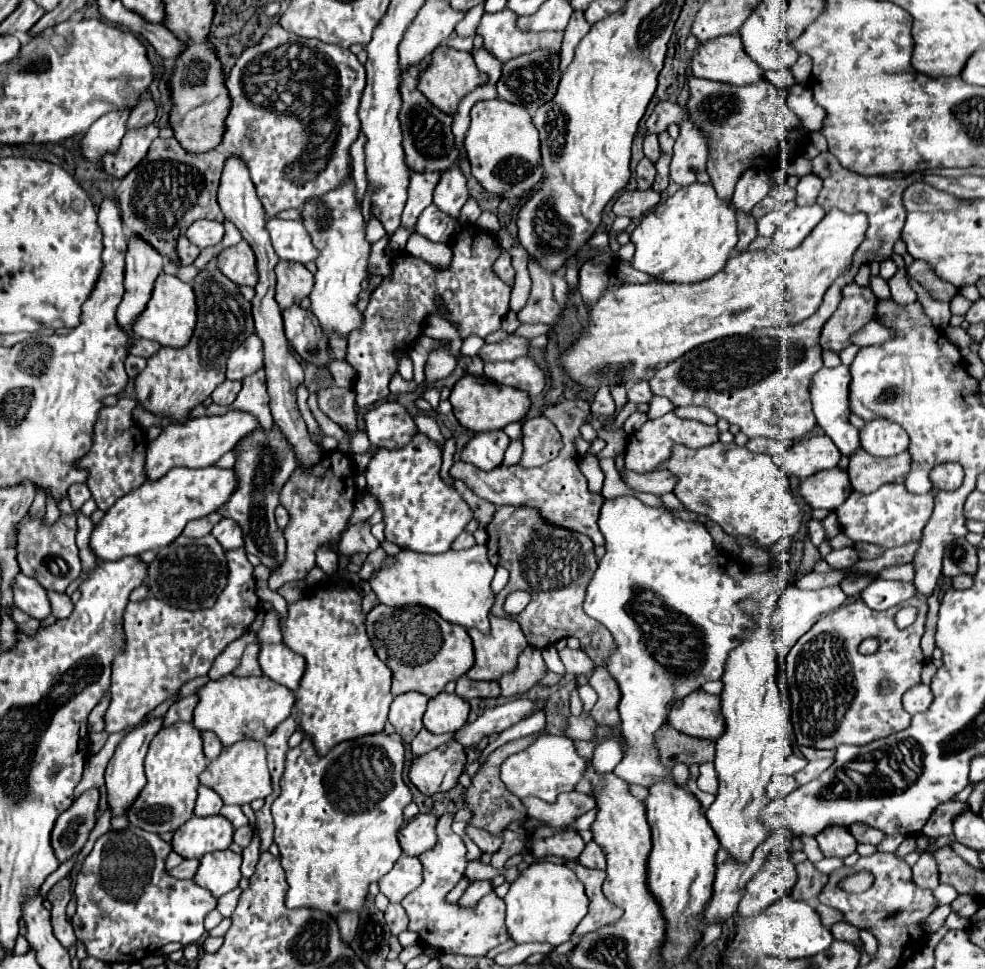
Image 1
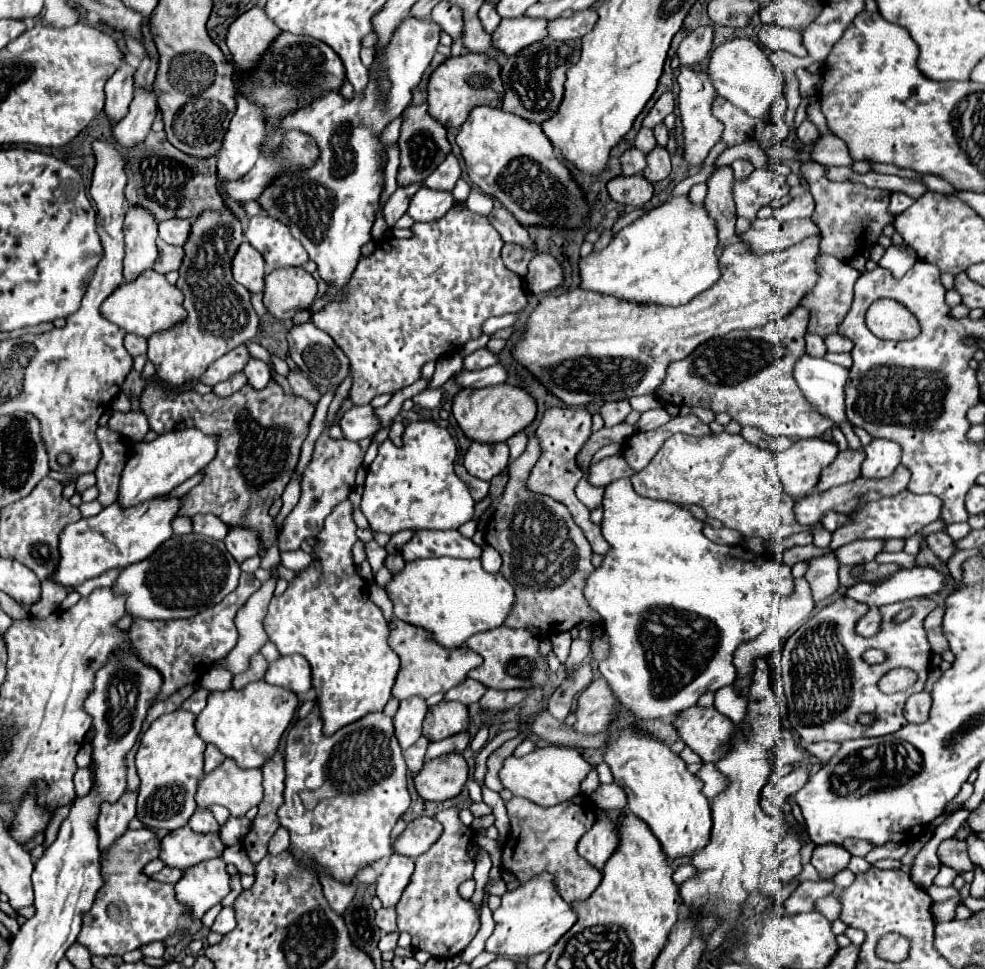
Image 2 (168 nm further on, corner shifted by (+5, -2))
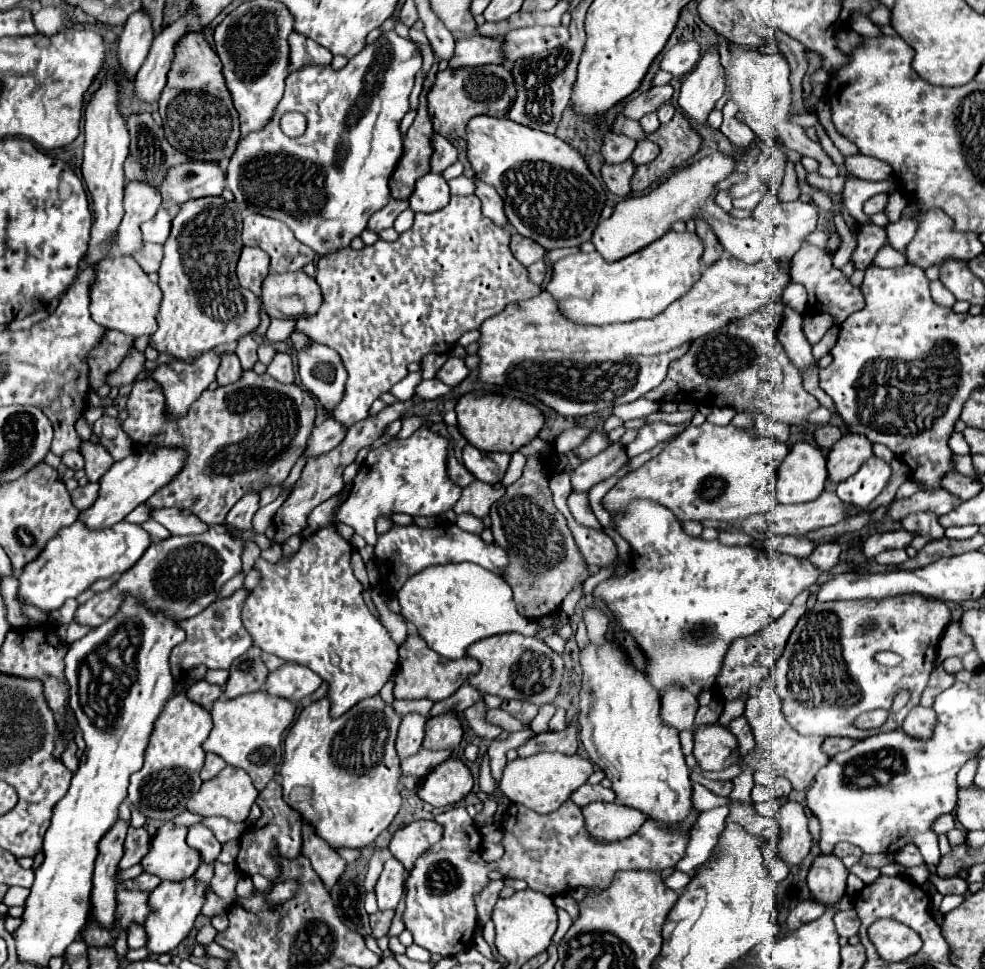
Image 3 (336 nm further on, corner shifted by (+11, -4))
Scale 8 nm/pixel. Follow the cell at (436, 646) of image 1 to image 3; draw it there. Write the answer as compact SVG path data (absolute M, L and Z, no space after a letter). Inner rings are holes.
M411 634L407 636L405 644L399 648L399 668L395 674L395 698L403 698L403 700L429 698L433 702L445 700L459 690L459 686L467 680L469 674L475 674L477 670L479 670L479 662L475 658L469 656L463 656L461 660L441 658L423 642L423 638L419 638L419 634Z

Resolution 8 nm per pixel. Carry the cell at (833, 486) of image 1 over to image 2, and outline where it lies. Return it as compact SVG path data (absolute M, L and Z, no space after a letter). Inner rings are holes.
M861 450L839 452L835 462L829 464L821 472L821 480L817 482L817 492L825 492L833 486L843 486L843 484L849 484L851 480L855 480L861 474L861 462L863 462Z

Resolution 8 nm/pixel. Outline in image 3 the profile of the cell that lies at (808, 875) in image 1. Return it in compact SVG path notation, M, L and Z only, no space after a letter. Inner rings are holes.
M815 900L801 902L795 910L791 910L791 914L787 918L787 926L789 926L789 930L797 930L799 926L803 926L807 922L817 920L823 912L825 912L825 908L821 904L817 904Z

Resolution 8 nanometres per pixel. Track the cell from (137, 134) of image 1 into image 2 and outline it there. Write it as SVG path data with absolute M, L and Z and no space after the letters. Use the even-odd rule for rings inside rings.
M137 90L127 116L113 126L113 142L117 146L123 146L125 150L131 150L135 144L139 144L139 140L145 140L155 116L157 116L155 92Z

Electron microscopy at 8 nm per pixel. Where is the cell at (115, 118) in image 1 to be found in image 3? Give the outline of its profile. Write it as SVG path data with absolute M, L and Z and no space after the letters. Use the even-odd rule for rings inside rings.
M141 8L133 12L127 18L125 30L119 38L119 64L121 64L121 70L125 70L129 78L133 78L137 70L141 68L143 60L147 58L153 38L155 38L155 30L153 30L147 10Z

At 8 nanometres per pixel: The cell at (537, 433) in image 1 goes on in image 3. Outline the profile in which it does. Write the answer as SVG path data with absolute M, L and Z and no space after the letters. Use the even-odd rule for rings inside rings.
M527 458L523 476L507 486L505 494L491 506L489 516L495 542L503 546L511 558L511 566L507 566L501 576L511 586L521 616L537 620L557 612L573 584L589 578L567 522L553 506L547 484L547 466L541 458Z

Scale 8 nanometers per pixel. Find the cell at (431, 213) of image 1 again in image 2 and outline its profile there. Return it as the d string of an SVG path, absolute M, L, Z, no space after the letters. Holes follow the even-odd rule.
M421 186L411 200L407 214L415 222L433 222L445 216L445 212L449 212L451 206L453 206L453 196L449 192L437 192Z

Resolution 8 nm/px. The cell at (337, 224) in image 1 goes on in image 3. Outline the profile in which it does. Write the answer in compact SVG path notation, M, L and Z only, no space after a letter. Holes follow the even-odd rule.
M385 32L377 42L365 46L355 58L351 58L349 64L345 68L341 68L341 70L333 70L331 64L327 64L327 66L303 66L303 68L291 72L289 78L287 78L285 96L279 102L273 118L261 130L251 132L245 138L241 138L235 154L229 160L229 166L227 166L227 186L233 192L235 202L243 204L249 212L259 212L263 216L271 216L275 220L281 220L283 224L287 224L293 230L297 240L301 240L303 244L311 246L319 256L325 256L327 252L335 252L339 248L349 246L351 240L355 236L359 236L367 228L367 222L369 222L371 214L381 210L389 202L389 198L391 198L387 182L389 182L389 178L391 178L391 174L393 174L393 170L395 170L395 166L397 166L397 162L399 162L399 158L403 154L403 134L399 130L399 124L401 124L403 116L409 110L409 94L413 90L413 80L415 80L415 74L419 70L421 70L421 52L419 52L419 48L413 42L401 38L397 32ZM285 112L301 112L301 114L305 114L305 118L307 118L307 132L301 138L289 138L289 136L285 136L281 132L279 120L281 120L281 116Z

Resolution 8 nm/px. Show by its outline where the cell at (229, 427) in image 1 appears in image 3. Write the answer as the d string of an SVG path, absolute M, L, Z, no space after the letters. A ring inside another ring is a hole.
M157 448L153 454L135 452L119 462L115 462L107 470L107 474L103 474L103 478L99 480L97 500L93 502L93 506L79 512L79 520L83 520L83 524L89 530L111 528L113 524L123 520L131 510L135 510L139 504L143 504L147 498L151 498L159 488L163 488L167 482L171 482L171 478L175 478L181 472L185 458L187 458L187 454L181 448Z

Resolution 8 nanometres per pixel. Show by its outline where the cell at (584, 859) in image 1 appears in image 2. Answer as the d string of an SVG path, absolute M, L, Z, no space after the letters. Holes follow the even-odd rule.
M609 810L607 818L597 818L593 828L579 840L579 846L577 846L579 854L600 871L603 864L607 862L607 858L617 848L617 832L613 826L613 818L617 812L623 812L623 810Z

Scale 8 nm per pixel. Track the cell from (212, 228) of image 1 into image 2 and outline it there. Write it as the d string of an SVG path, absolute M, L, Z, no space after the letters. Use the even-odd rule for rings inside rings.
M165 220L159 224L159 236L173 246L183 246L191 232L191 220Z

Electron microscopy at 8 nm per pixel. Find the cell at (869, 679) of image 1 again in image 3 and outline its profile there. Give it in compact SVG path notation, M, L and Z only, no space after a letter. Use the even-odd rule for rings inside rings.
M901 594L899 598L883 598L879 602L863 600L841 600L841 602L823 602L815 604L795 626L789 636L787 648L775 666L777 694L783 698L783 714L797 732L805 736L849 736L849 738L869 738L879 732L891 732L901 728L905 716L919 704L921 692L927 686L929 674L935 668L937 650L935 642L943 636L947 624L951 622L951 610L945 602L927 598L921 594ZM877 652L895 652L903 656L903 664L897 668L889 668L877 664ZM901 688L909 688L909 704L897 712L889 714L887 722L873 730L859 730L853 722L859 714L871 712L877 708L889 710L895 694Z

